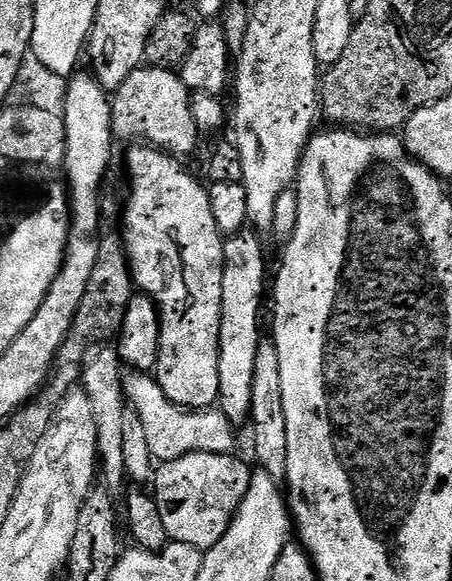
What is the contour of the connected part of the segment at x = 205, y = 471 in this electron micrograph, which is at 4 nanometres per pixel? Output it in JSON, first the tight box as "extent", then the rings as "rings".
{"extent":[151,453,251,549],"rings":[[[191,453],[156,466],[151,477],[152,496],[170,542],[210,549],[227,531],[237,514],[243,495],[247,495],[251,469],[233,453]]]}

